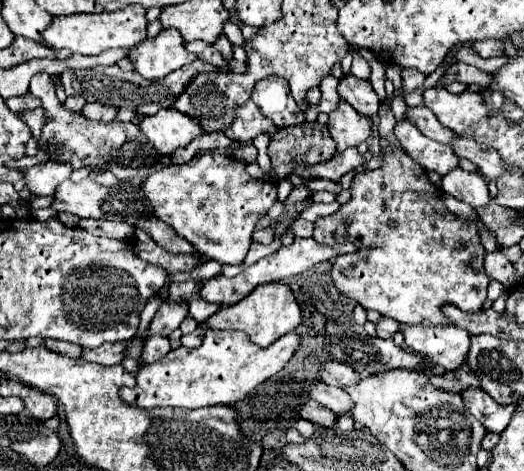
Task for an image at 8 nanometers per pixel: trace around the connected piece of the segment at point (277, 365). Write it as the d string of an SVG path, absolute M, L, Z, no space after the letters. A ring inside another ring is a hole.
M208 331L198 349L178 347L164 359L144 365L138 373L136 387L122 387L120 399L126 405L152 409L152 407L184 407L198 409L208 405L234 405L244 399L256 385L274 377L286 367L290 357L300 347L300 335L288 333L266 349L248 343L248 337L240 331Z

